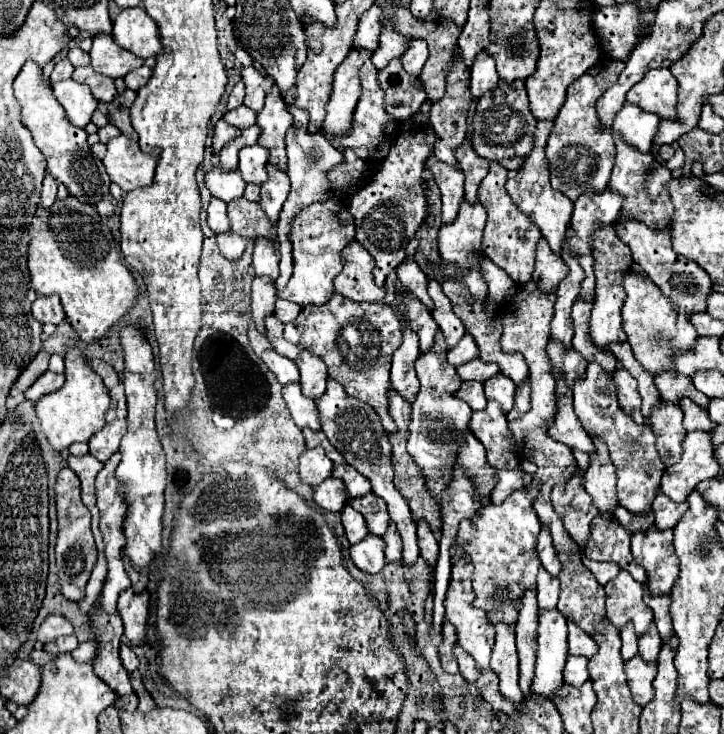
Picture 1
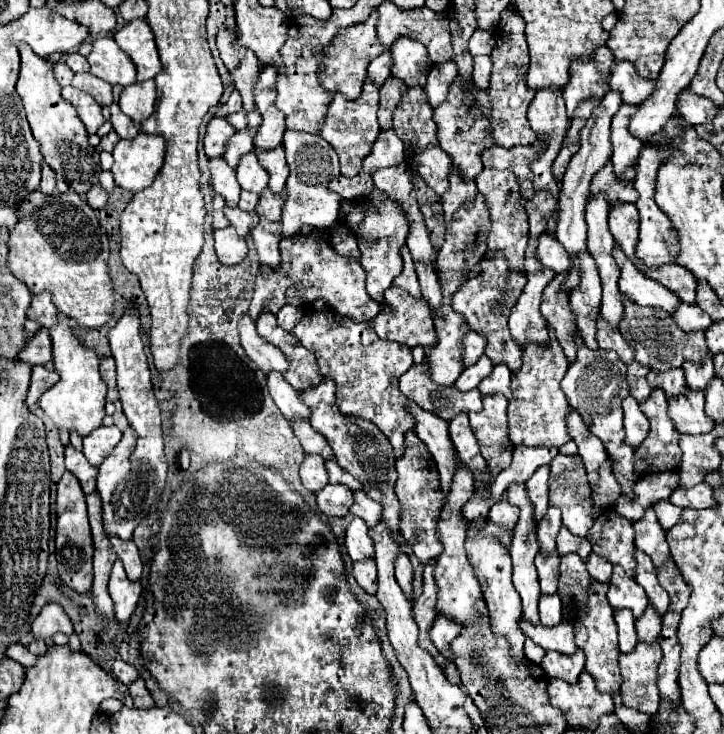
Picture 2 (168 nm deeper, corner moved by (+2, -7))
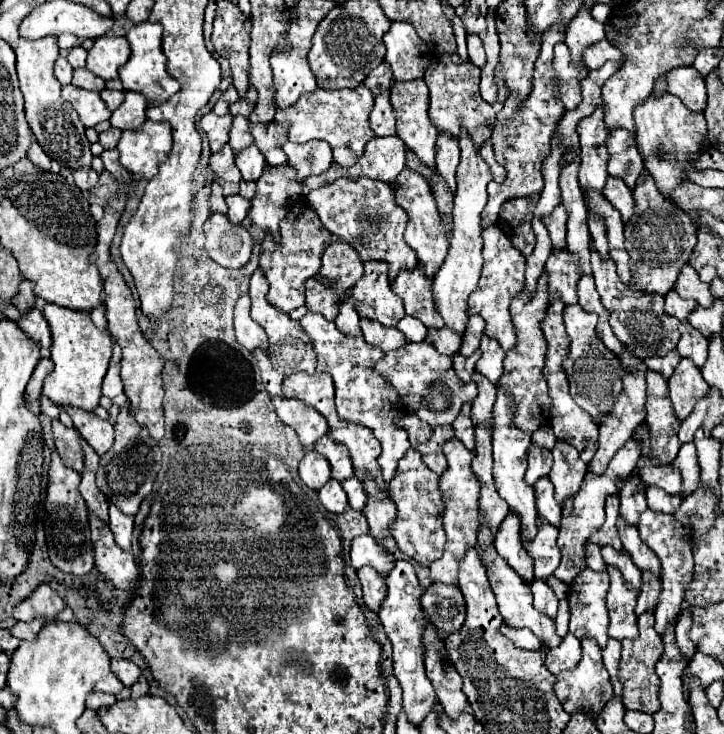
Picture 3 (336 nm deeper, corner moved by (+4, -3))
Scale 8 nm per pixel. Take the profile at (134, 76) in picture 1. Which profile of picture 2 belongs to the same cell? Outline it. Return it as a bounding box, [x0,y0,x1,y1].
[119,81,155,125]

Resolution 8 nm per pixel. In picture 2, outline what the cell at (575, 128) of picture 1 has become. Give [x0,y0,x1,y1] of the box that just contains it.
[563,47,615,119]

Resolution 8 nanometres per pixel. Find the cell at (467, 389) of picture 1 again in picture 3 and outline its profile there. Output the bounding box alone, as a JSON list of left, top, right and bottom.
[377,341,477,425]

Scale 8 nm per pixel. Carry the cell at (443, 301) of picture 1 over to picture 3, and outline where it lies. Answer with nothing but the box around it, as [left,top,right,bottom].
[395,167,447,275]

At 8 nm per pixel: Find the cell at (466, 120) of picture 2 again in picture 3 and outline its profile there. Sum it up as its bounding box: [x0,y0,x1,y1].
[425,53,495,147]

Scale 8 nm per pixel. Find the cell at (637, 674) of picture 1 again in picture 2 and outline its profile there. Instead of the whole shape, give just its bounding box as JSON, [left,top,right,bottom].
[619,643,661,715]

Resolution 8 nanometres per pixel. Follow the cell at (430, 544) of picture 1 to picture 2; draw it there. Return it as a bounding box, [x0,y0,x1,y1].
[413,559,447,667]

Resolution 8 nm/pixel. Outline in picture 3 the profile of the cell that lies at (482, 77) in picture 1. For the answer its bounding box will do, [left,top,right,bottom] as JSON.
[467,35,485,67]

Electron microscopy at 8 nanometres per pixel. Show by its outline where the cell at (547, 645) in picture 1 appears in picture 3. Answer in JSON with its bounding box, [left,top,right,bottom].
[531,579,559,619]

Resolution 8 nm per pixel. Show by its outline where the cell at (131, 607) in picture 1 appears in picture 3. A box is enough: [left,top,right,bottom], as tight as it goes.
[91,519,139,589]

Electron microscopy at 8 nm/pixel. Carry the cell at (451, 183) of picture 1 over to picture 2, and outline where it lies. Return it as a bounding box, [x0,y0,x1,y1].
[393,87,451,195]

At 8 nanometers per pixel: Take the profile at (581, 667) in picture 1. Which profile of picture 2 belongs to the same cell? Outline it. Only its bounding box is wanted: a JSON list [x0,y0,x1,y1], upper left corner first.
[541,649,585,683]

